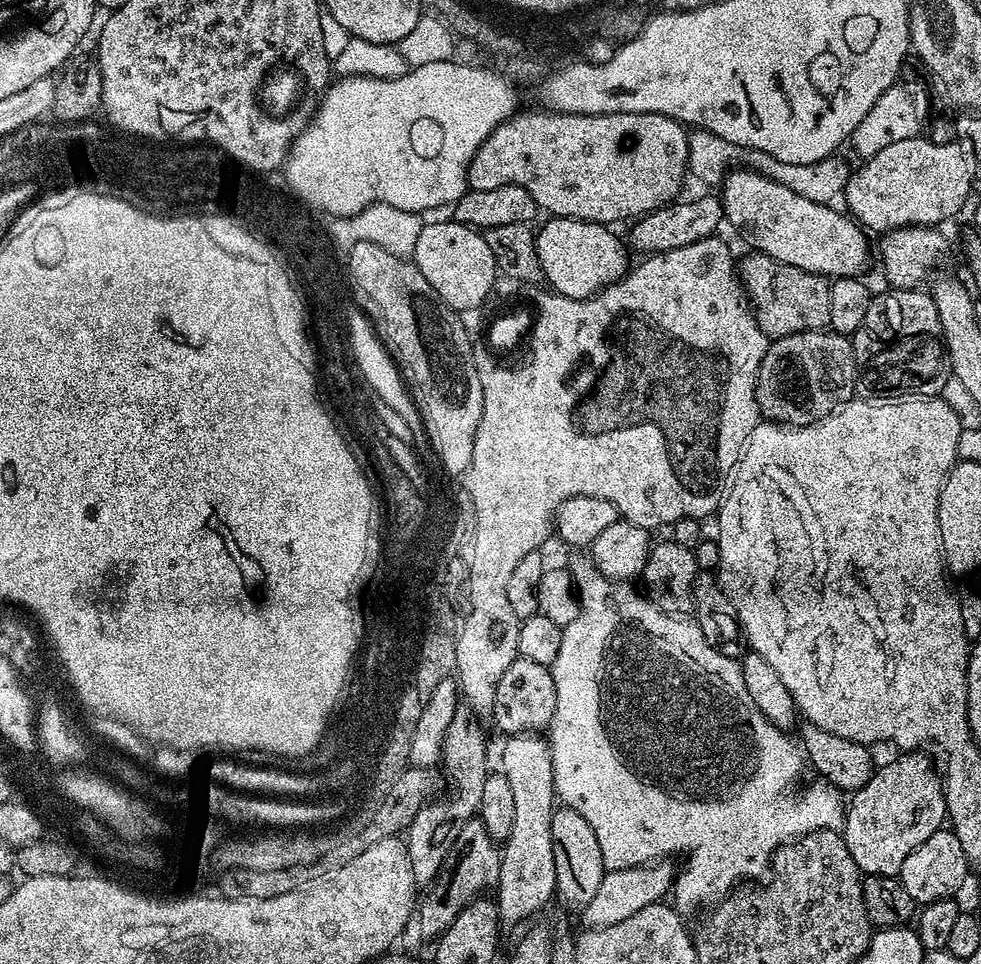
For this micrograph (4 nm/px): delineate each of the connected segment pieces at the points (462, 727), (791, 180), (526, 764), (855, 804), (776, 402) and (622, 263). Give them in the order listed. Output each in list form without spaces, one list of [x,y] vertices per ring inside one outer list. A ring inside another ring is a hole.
[[[464,710],[457,711],[456,717],[450,722],[450,730],[446,730],[442,757],[442,772],[444,768],[449,782],[452,783],[452,792],[446,793],[445,796],[437,795],[420,807],[406,830],[408,857],[417,885],[431,885],[440,872],[456,832],[462,830],[462,826],[479,813],[482,789],[486,786],[490,765],[488,765],[488,748],[484,745],[483,734],[476,729],[476,723],[478,720],[475,715]]]
[[[696,130],[688,138],[688,172],[696,175],[704,184],[719,185],[733,166],[739,165],[739,160],[744,160],[748,156],[747,167],[756,172],[760,172],[774,182],[782,182],[789,190],[794,190],[794,194],[802,194],[802,198],[810,198],[810,202],[819,204],[832,204],[833,201],[843,193],[846,182],[850,175],[850,168],[847,168],[842,161],[836,160],[835,155],[830,155],[825,160],[819,160],[813,164],[799,164],[798,162],[778,162],[770,154],[762,150],[753,148],[739,148],[736,144],[726,142],[718,138],[713,132]]]
[[[519,732],[517,736],[505,739],[504,749],[500,752],[499,767],[506,782],[514,786],[514,826],[510,826],[508,839],[502,844],[500,879],[494,889],[500,922],[504,926],[516,924],[519,920],[531,921],[556,896],[550,822],[558,797],[552,773],[552,746],[542,737],[535,732]]]
[[[908,750],[897,760],[884,764],[873,771],[872,777],[854,793],[846,804],[842,835],[846,842],[846,850],[850,850],[850,858],[858,865],[864,876],[899,877],[902,862],[910,854],[910,850],[918,850],[930,834],[941,831],[945,827],[948,807],[944,797],[944,782],[939,771],[932,769],[925,753],[920,750]]]
[[[817,330],[815,332],[799,332],[789,336],[777,336],[771,341],[762,358],[762,366],[758,366],[756,375],[756,401],[761,417],[774,424],[799,426],[813,424],[830,414],[835,408],[853,399],[852,392],[858,388],[856,363],[852,341],[847,336],[840,336],[831,330]]]
[[[552,216],[541,228],[537,227],[538,262],[551,291],[561,292],[566,298],[585,300],[608,288],[615,280],[621,280],[630,267],[629,249],[626,244],[624,249],[623,242],[612,231],[607,224],[573,220],[570,216]]]

